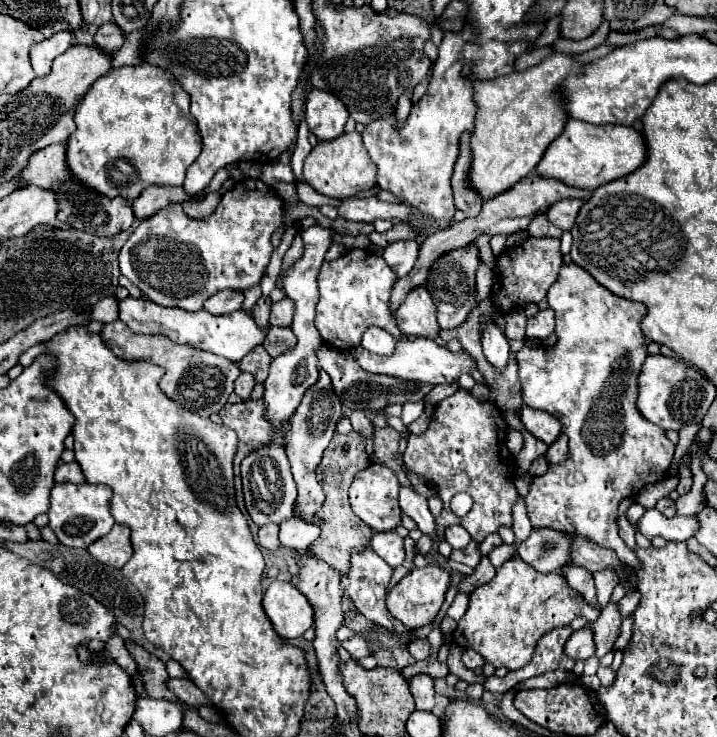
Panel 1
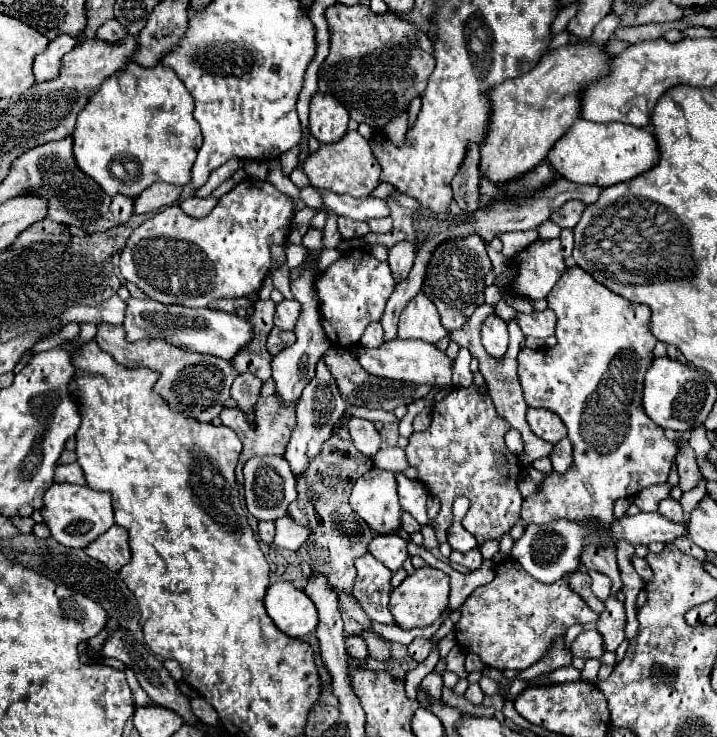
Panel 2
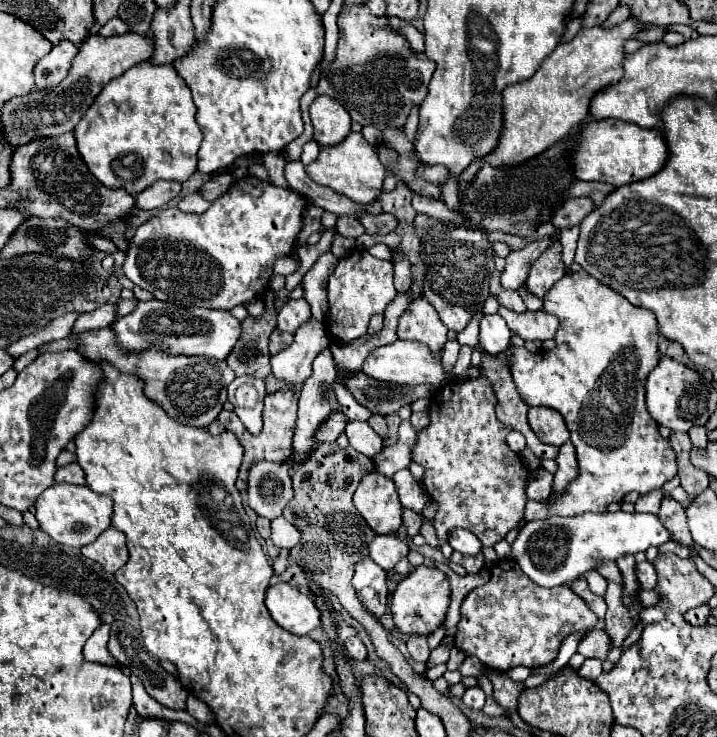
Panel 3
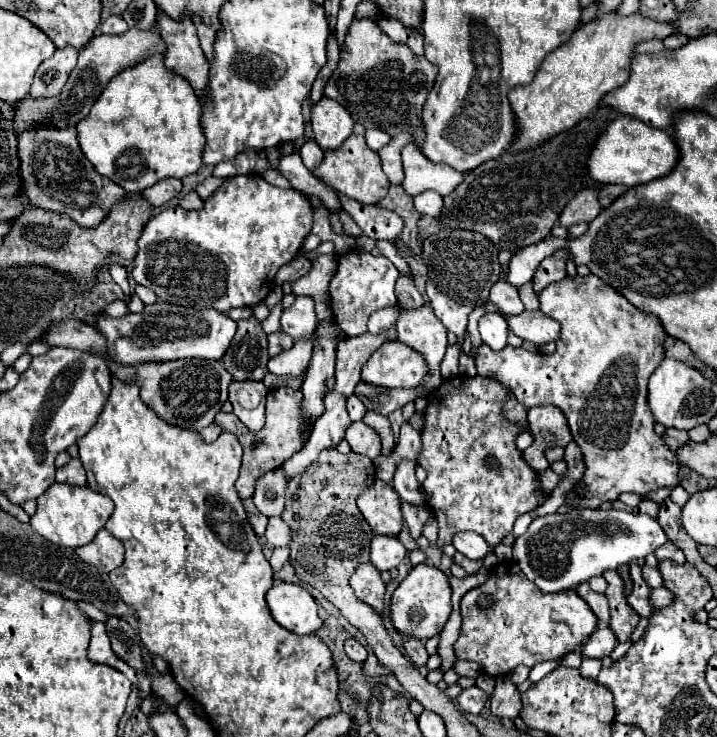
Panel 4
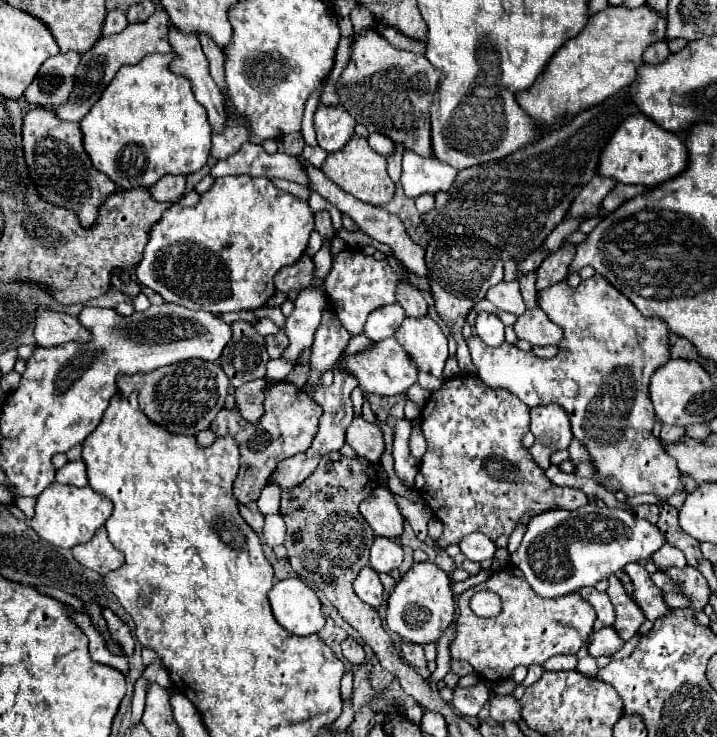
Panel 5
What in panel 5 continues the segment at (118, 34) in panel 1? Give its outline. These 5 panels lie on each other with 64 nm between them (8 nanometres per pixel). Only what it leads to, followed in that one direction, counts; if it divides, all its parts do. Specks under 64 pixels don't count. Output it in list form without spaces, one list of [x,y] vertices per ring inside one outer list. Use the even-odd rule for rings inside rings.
[[[112,10],[112,12],[108,12],[108,14],[106,14],[102,34],[106,34],[106,36],[110,36],[110,34],[118,34],[118,32],[122,32],[126,26],[128,26],[128,20],[126,20],[124,12]]]

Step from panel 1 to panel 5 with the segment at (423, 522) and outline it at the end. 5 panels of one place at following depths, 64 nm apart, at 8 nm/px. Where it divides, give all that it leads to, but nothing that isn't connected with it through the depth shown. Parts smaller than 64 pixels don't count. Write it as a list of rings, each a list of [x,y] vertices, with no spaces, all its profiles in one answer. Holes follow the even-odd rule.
[[[398,420],[394,430],[394,472],[406,484],[408,490],[414,490],[414,476],[418,472],[418,460],[408,452],[408,436],[410,436],[410,422]]]

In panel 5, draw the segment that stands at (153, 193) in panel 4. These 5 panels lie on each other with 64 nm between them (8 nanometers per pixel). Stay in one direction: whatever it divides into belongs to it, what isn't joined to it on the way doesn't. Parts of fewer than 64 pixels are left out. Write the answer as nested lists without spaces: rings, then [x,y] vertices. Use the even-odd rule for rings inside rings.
[[[164,176],[150,188],[150,194],[156,202],[176,202],[184,194],[184,184],[184,176]]]

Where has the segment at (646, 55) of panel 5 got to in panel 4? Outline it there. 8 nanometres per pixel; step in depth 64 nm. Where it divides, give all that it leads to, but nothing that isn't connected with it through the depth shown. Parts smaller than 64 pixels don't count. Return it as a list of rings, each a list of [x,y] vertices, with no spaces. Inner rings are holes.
[[[652,39],[649,41],[643,41],[639,43],[635,49],[634,52],[636,54],[656,54],[658,52],[661,52],[664,50],[664,44],[661,40],[658,39]]]

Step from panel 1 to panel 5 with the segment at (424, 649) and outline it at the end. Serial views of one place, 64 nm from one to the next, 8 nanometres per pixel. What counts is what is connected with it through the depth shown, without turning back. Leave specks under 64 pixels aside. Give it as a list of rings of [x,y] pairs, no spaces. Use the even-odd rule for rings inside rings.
[[[402,642],[402,658],[414,666],[414,668],[424,668],[426,666],[426,658],[424,658],[424,650],[420,644],[410,644],[410,642]]]

